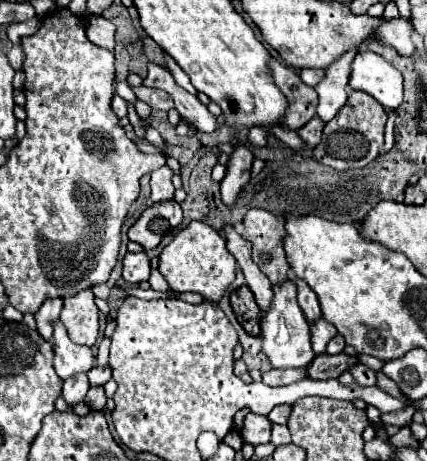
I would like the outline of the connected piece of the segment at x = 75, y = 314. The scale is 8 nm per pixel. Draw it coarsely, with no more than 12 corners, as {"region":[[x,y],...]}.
{"region":[[91,288],[63,300],[61,322],[75,344],[99,334]]}

